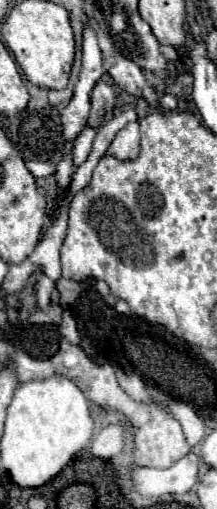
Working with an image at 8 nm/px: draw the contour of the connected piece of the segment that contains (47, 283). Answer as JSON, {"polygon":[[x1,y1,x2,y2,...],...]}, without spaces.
{"polygon":[[46,274,38,276,38,284,36,284,38,308,42,308,42,310,46,310,46,308,48,308,48,304,50,304,50,294,52,294,52,290,54,290,54,288,56,288,56,286,54,286,54,282,52,282]]}

